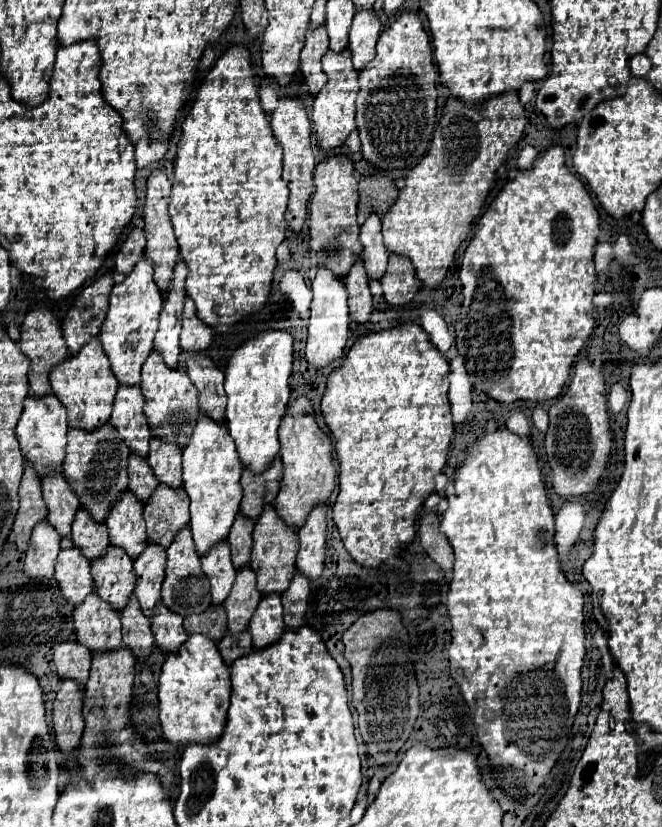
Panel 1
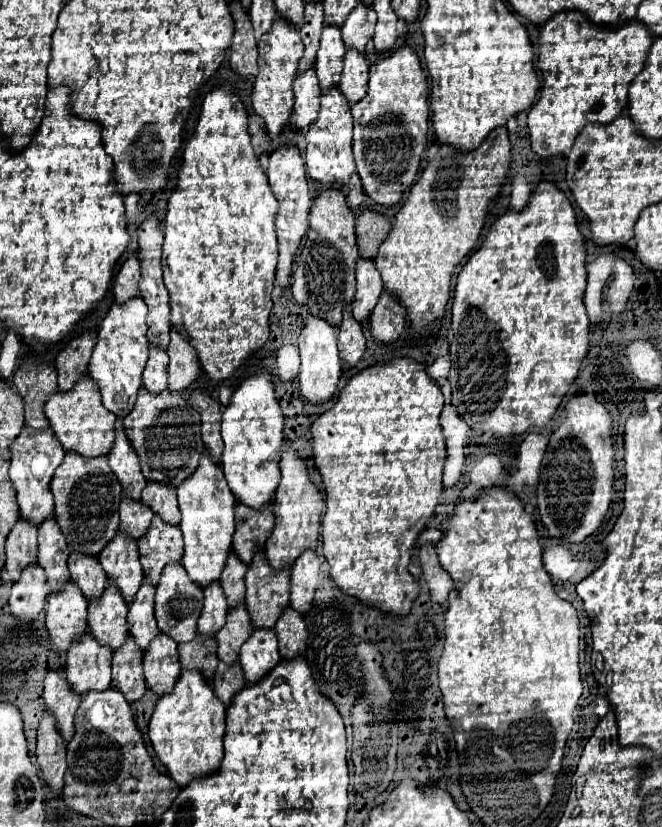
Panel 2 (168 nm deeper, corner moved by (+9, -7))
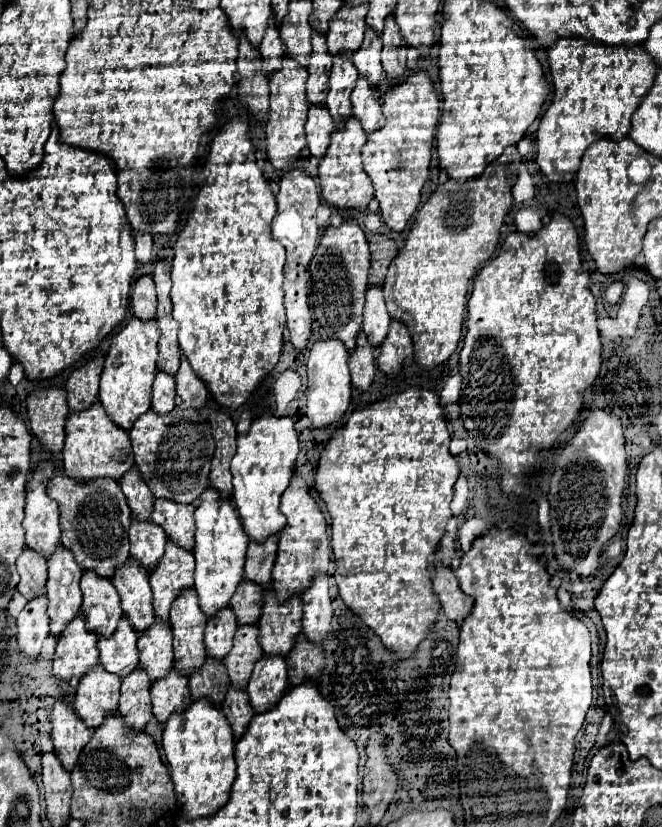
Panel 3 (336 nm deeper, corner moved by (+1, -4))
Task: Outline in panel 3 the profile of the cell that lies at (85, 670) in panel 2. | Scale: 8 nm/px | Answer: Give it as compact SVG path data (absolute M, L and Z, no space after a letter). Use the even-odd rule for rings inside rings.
M102 664L94 666L86 678L80 678L74 708L78 716L88 724L88 728L96 728L102 724L104 714L118 710L120 696L120 678L102 670Z

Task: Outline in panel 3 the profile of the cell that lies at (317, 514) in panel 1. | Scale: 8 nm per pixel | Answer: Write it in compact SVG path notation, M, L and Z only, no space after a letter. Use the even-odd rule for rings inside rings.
M316 574L312 578L310 588L302 594L302 632L312 642L320 642L330 632L330 620L332 620L332 606L328 596L328 576Z

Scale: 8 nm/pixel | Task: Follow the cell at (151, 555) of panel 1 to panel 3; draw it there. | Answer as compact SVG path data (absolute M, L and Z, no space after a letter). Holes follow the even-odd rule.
M156 618L152 626L138 634L140 666L148 672L150 682L162 678L172 668L172 630L170 622Z

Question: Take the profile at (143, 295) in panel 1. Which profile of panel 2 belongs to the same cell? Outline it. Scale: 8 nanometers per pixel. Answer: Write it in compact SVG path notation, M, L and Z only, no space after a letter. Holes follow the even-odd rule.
M132 297L126 305L112 305L102 321L98 343L88 365L88 375L98 383L98 389L102 393L102 405L116 417L126 417L130 413L142 387L142 371L148 361L146 313L148 309L142 297Z

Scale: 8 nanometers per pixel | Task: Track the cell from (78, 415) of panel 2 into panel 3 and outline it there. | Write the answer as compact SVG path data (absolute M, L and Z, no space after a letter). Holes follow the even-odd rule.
M96 400L86 410L68 414L62 464L64 464L64 472L78 480L100 478L100 476L110 476L114 480L120 480L122 474L128 472L130 466L134 464L128 432L122 430L118 424L110 422L110 416L106 414L100 400Z

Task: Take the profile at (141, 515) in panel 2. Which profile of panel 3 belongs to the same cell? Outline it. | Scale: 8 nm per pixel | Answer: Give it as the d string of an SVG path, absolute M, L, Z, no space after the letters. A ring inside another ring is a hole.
M132 518L128 536L130 536L130 556L138 558L144 568L152 570L160 560L160 556L164 554L166 532L162 530L162 526L154 524L152 520L138 522L138 518Z

